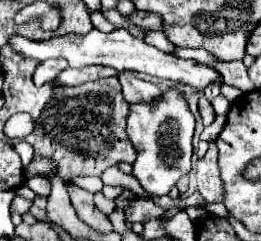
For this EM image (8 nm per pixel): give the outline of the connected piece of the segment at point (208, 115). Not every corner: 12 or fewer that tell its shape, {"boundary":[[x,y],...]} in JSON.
{"boundary":[[205,97],[199,99],[199,115],[203,125],[211,125],[215,119],[211,103]]}

